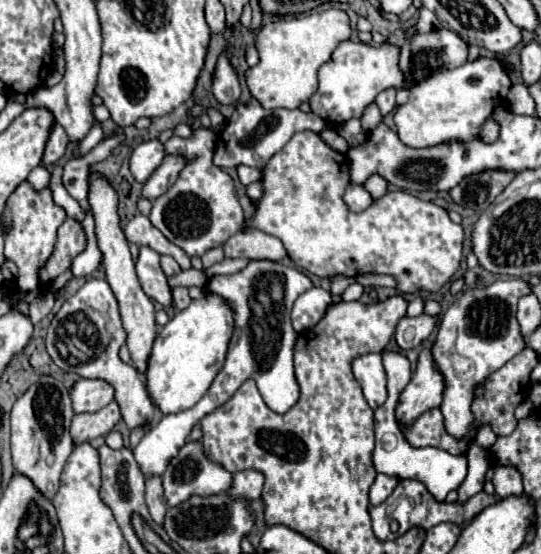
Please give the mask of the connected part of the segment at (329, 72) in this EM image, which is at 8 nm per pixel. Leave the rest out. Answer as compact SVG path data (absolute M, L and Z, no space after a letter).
M342 42L332 58L322 64L318 70L320 86L316 94L310 98L310 108L316 116L326 120L328 124L342 124L350 118L360 118L364 110L374 102L374 98L388 90L400 90L404 84L412 88L416 82L412 78L406 78L404 72L398 66L400 58L400 46L396 44L382 44L382 46L370 46L362 42Z

